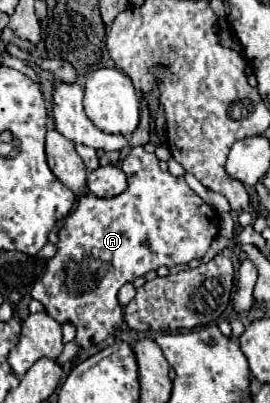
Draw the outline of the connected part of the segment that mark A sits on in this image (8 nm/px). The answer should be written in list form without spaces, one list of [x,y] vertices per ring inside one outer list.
[[[141,146],[131,148],[129,156],[121,162],[123,172],[129,178],[129,186],[115,198],[97,198],[85,194],[77,200],[77,206],[65,218],[59,230],[59,244],[55,258],[49,260],[43,278],[33,286],[31,296],[45,306],[45,312],[59,324],[71,320],[77,328],[77,344],[91,348],[111,336],[123,322],[123,308],[117,302],[117,290],[133,282],[135,278],[157,270],[161,266],[189,264],[195,258],[203,258],[211,246],[211,240],[219,232],[219,214],[205,204],[185,182],[183,176],[173,176],[159,168],[155,154],[145,152]]]

